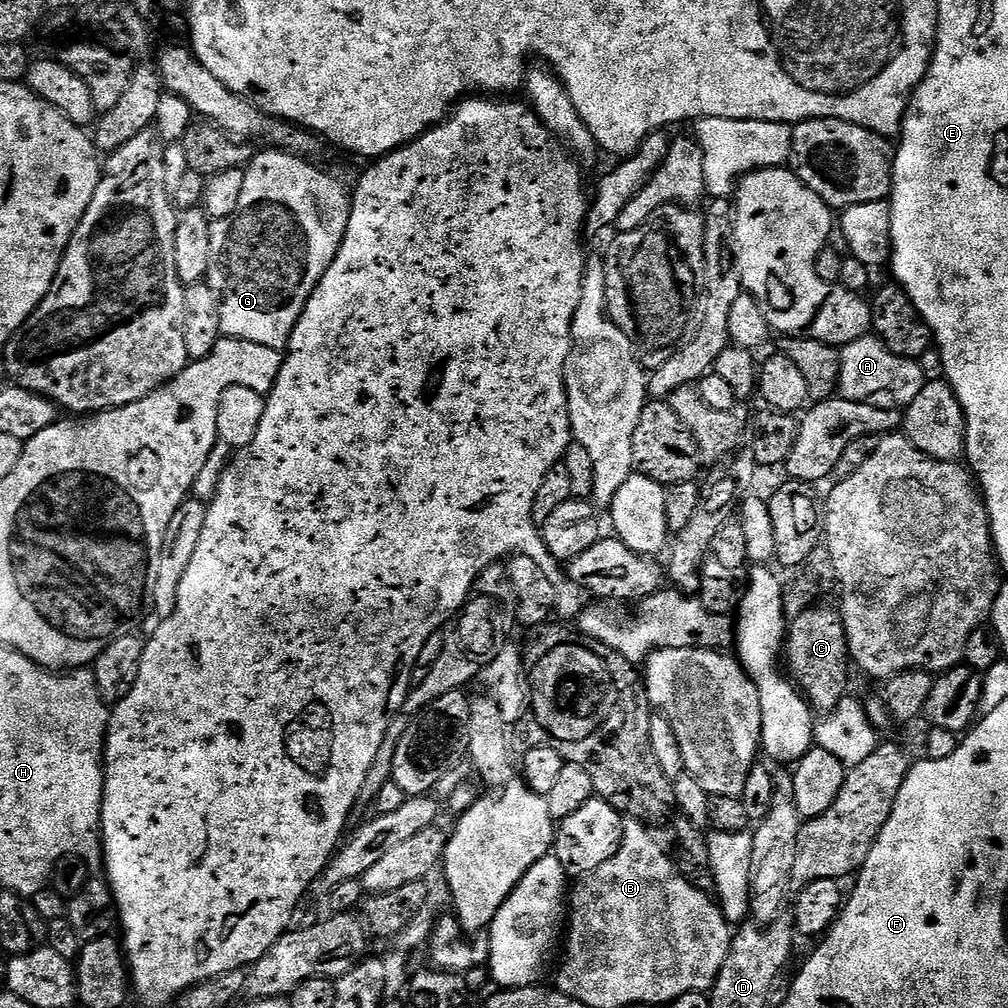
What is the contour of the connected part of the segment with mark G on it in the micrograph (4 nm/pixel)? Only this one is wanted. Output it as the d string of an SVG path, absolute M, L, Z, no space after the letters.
M264 150L264 153L253 155L243 169L244 181L242 182L242 194L238 194L238 210L221 220L212 221L210 226L210 270L206 283L210 290L214 290L214 298L218 302L218 318L220 319L220 331L225 337L233 340L245 340L258 346L270 346L277 350L288 347L288 340L292 336L294 326L306 306L306 302L314 294L322 274L326 274L328 267L334 262L338 250L342 246L342 238L346 234L346 226L350 222L350 210L352 201L349 193L344 193L344 188L328 172L315 168L311 159L303 156L294 156L291 152L277 152Z

